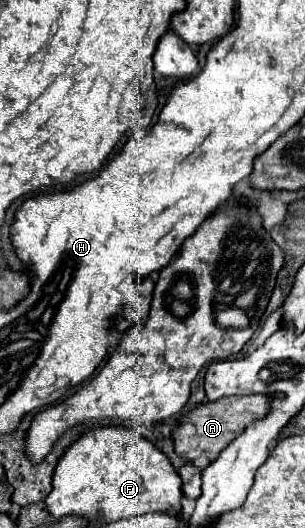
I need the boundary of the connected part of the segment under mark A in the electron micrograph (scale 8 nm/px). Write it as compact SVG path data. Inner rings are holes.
M249 394L249 396L225 396L211 404L201 404L195 410L181 416L179 428L173 432L175 440L175 452L183 458L193 462L201 454L205 454L209 460L215 460L225 446L229 446L235 438L239 438L245 432L245 426L251 426L253 422L265 418L269 414L269 396L267 394Z

